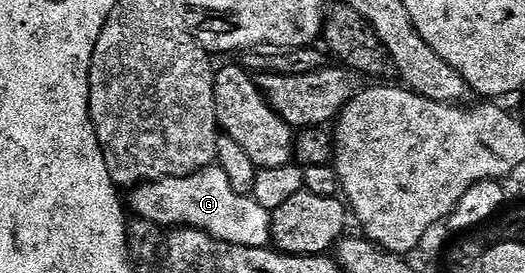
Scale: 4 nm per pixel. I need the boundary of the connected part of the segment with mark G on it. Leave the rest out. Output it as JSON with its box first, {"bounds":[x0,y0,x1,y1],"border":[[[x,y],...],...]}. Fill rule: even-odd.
{"bounds":[129,164,271,248],"border":[[[217,164],[207,166],[203,170],[193,172],[189,176],[180,178],[161,178],[156,182],[144,182],[136,185],[130,191],[129,210],[135,218],[153,220],[164,228],[182,228],[192,226],[195,230],[204,230],[210,238],[217,238],[222,242],[229,242],[245,248],[270,247],[271,241],[271,211],[261,208],[257,200],[250,194],[239,194],[229,184],[229,176]]]}

